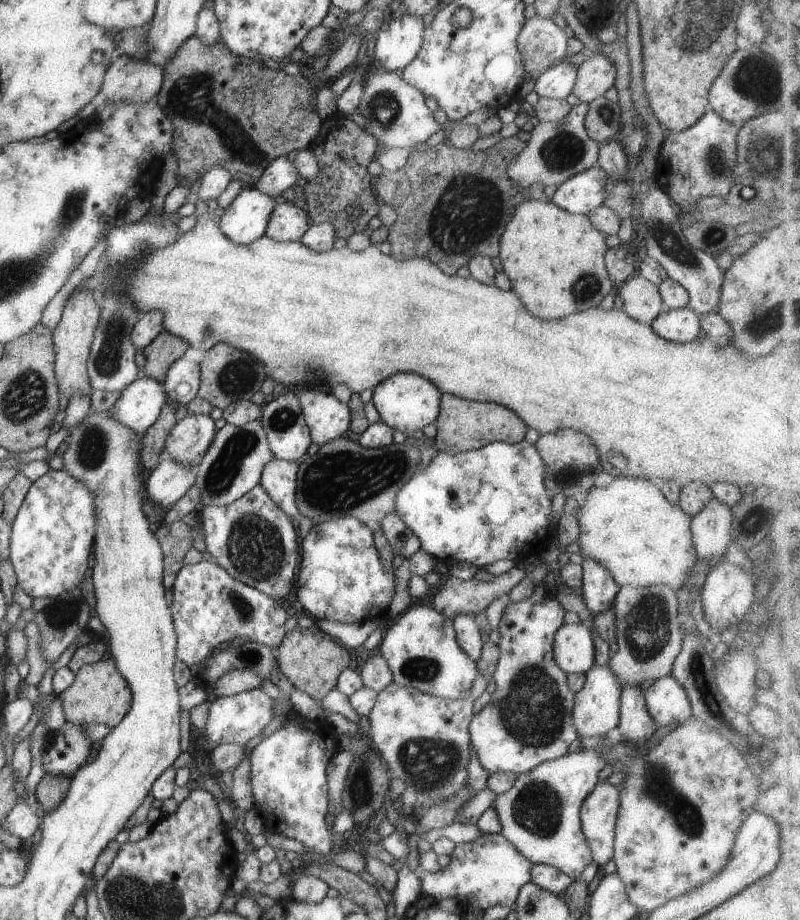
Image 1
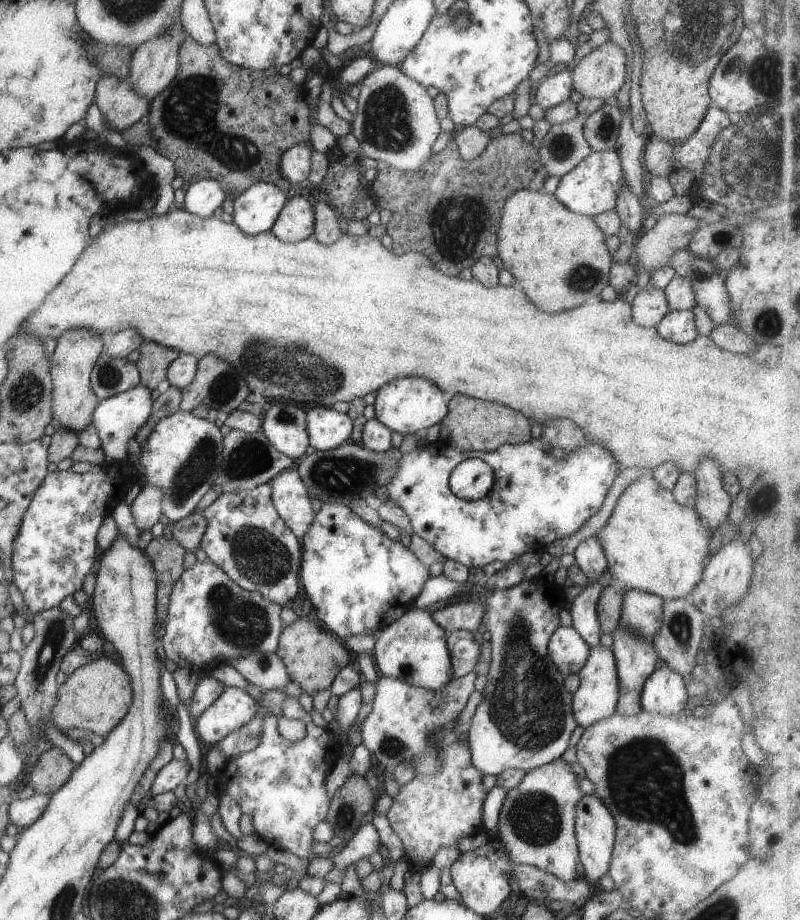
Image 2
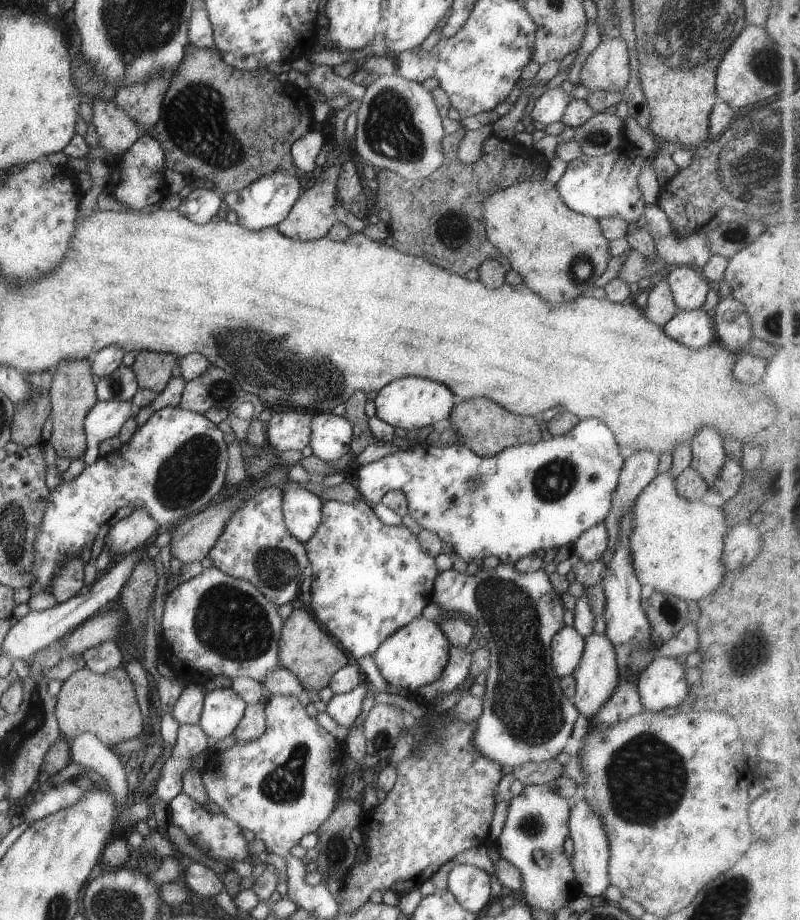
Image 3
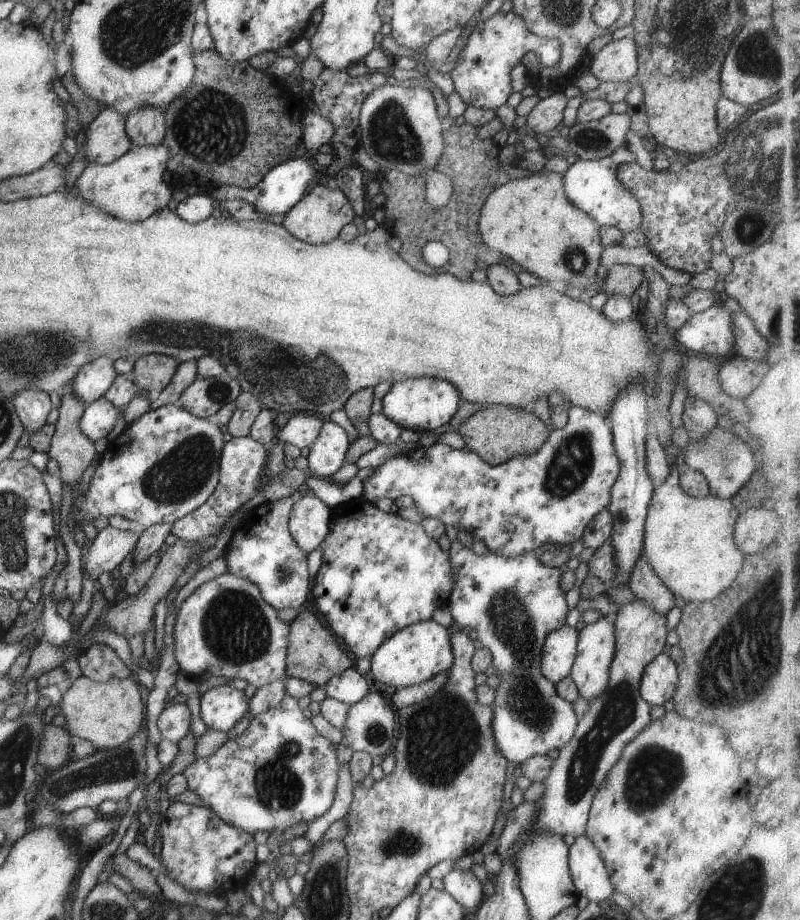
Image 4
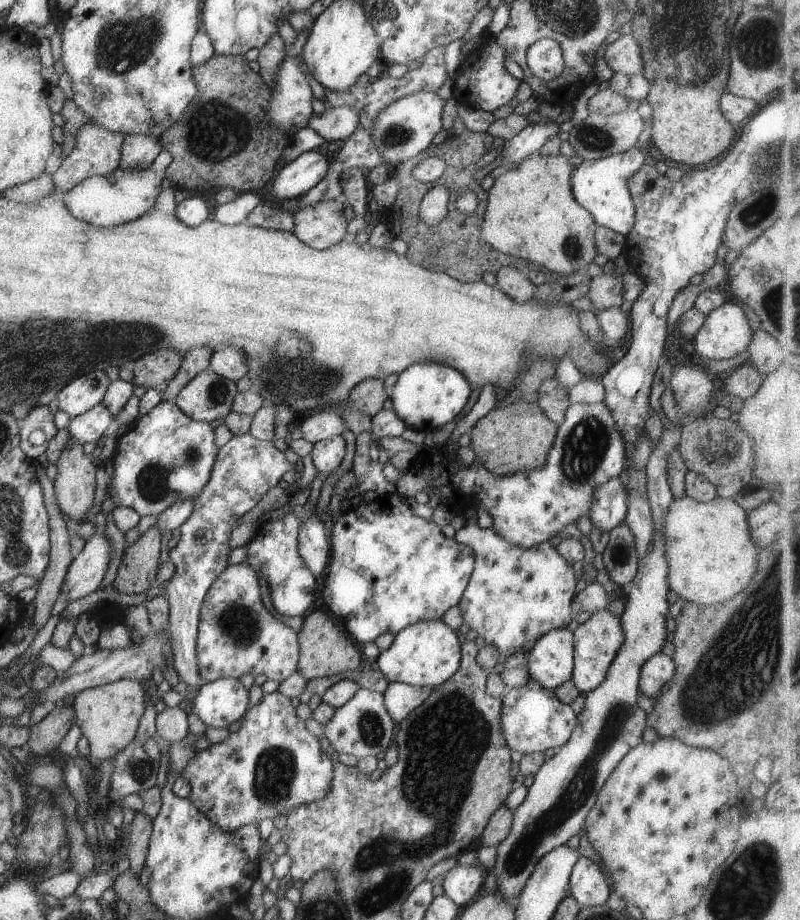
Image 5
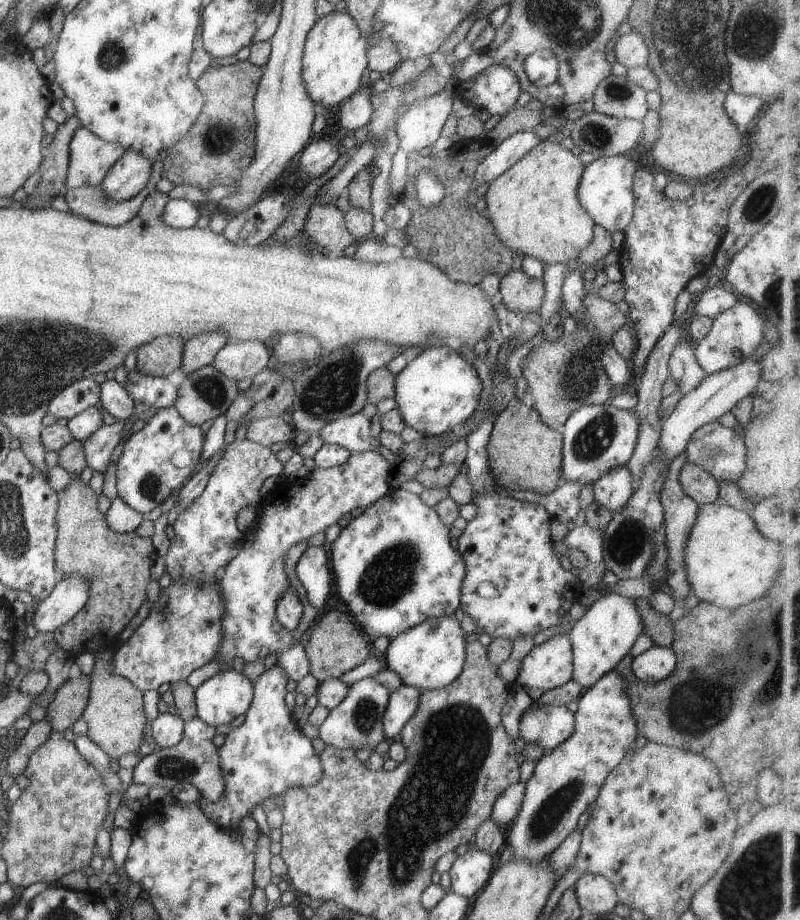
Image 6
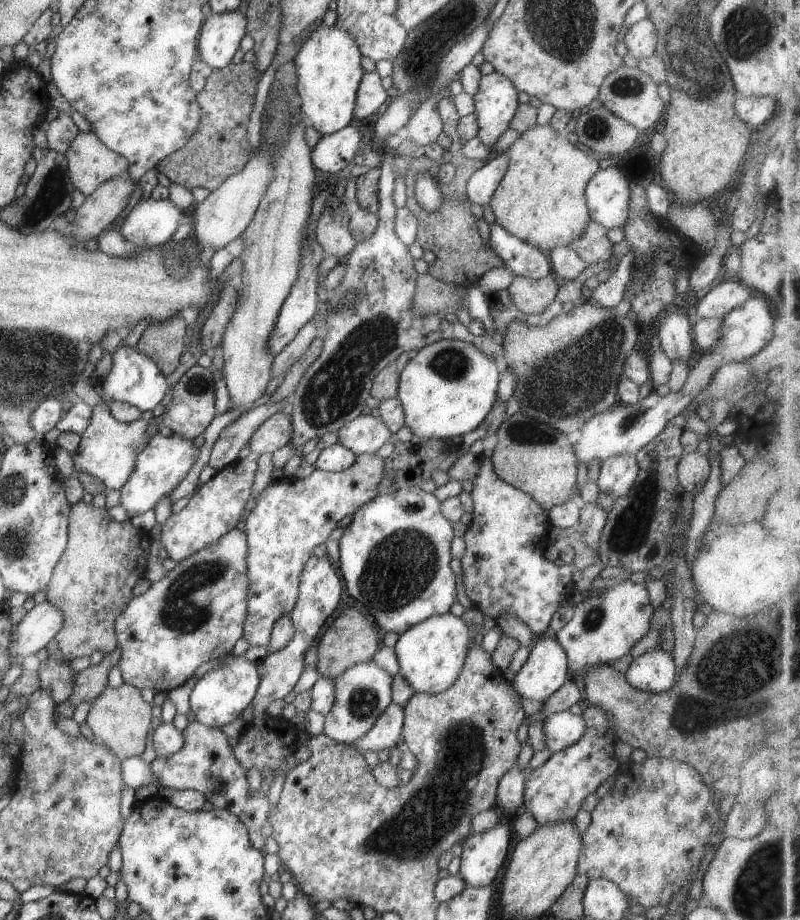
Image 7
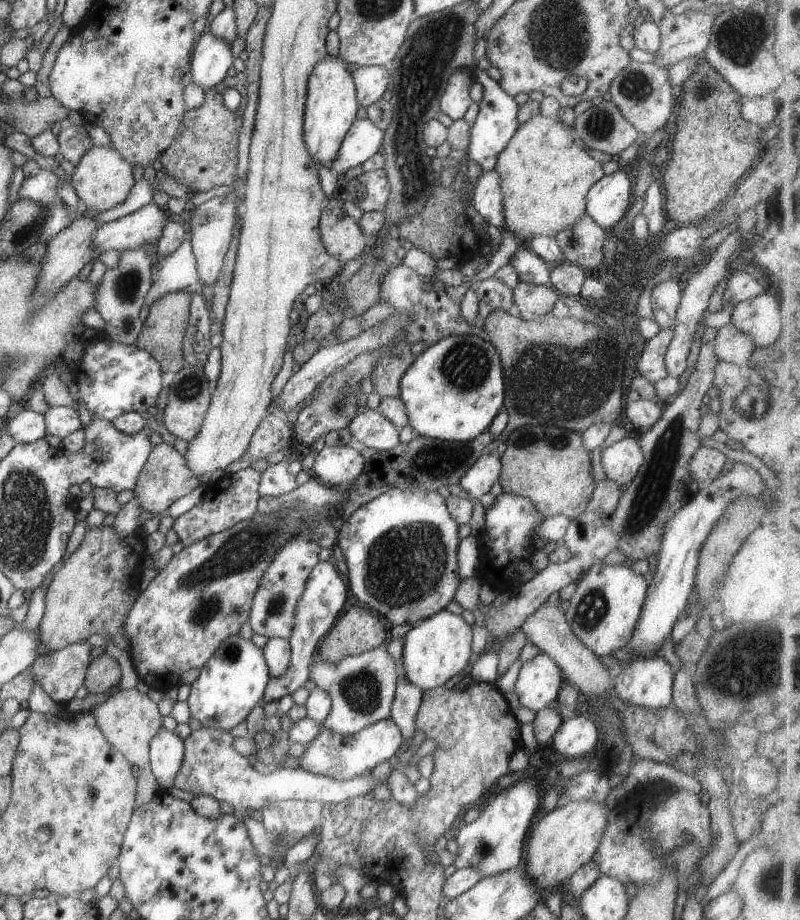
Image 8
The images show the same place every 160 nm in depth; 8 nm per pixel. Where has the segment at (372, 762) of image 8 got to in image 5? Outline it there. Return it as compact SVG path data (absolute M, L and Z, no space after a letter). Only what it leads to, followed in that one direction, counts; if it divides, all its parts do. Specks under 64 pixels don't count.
M391 682L382 694L387 714L397 726L413 708L425 701L432 688Z

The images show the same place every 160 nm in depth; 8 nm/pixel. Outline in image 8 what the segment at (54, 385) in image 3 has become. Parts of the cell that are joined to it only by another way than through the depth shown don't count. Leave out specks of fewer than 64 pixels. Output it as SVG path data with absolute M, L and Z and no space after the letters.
M100 525L87 529L77 550L71 552L67 559L63 559L51 574L53 578L51 578L47 592L45 592L44 614L36 629L39 642L48 648L43 656L86 640L91 634L108 634L115 648L127 652L131 648L131 644L123 632L123 618L139 594L137 592L138 580L143 570L144 556L144 540L138 537L135 531L127 534L125 538L117 538L117 534L111 526Z

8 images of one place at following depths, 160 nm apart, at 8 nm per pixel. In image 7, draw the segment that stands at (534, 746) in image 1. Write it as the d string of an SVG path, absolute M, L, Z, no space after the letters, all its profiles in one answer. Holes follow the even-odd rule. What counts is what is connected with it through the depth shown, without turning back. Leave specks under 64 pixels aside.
M482 452L477 456L480 458L478 469L470 480L472 484L470 492L472 517L462 536L466 545L460 556L460 573L465 596L482 615L489 616L495 622L502 612L513 614L538 639L545 632L557 606L564 603L575 589L571 581L571 574L575 568L572 564L557 567L543 557L547 539L546 531L551 527L546 512L528 494L503 482L494 473L489 457L485 457ZM569 711L547 715L541 725L545 746L549 752L557 752L573 744L584 729L583 719Z

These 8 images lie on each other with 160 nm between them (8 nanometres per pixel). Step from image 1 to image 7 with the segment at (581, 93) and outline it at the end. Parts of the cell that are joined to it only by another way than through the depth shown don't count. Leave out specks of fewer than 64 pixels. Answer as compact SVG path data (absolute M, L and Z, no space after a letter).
M646 18L627 29L622 43L625 45L626 52L639 61L654 53L656 38L656 29Z

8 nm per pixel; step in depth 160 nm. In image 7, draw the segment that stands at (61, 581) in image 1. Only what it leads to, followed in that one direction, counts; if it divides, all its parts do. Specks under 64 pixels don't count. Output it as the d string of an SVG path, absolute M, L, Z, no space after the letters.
M156 433L146 442L146 445L136 454L134 458L133 470L130 470L129 476L125 479L124 485L119 488L119 502L128 518L135 515L143 514L146 510L153 509L156 502L160 498L167 497L170 492L185 478L191 464L195 462L199 448L193 445L193 441L188 438L183 438L177 433L171 433L168 436Z

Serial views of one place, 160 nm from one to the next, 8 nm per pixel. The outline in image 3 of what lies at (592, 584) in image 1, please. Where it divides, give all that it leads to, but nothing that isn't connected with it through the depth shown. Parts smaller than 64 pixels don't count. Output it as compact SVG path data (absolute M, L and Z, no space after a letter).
M603 522L597 523L582 532L571 545L573 555L584 563L600 560L607 548L608 536Z

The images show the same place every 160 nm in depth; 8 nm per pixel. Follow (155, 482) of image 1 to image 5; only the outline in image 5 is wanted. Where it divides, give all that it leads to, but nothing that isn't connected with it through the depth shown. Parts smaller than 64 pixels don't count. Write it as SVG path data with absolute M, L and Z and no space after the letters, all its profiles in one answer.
M99 511L95 514L92 521L95 532L85 542L83 550L69 564L48 616L59 617L67 602L83 598L98 590L111 550L105 536L105 518L104 512Z

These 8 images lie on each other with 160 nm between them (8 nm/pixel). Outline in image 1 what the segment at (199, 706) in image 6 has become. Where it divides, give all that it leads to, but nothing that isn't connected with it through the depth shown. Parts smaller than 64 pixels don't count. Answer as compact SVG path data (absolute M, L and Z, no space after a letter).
M259 687L234 695L215 697L210 701L207 711L204 738L209 742L215 742L215 744L243 745L249 738L259 734L267 722L273 718L272 706L271 697Z

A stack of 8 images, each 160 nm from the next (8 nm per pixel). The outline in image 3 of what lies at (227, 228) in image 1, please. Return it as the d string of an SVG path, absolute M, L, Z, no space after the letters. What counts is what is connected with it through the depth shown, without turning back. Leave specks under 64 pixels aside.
M275 171L250 182L245 188L232 193L219 193L221 200L236 214L236 223L252 231L275 226L289 212L301 193L297 175L288 175Z

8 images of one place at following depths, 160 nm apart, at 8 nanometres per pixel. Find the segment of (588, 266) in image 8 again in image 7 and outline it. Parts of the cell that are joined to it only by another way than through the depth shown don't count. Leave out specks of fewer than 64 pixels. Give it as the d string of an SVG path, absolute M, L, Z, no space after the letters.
M590 220L583 234L571 241L569 248L573 249L587 266L602 266L608 263L612 253L612 243L605 235L606 231L606 228Z

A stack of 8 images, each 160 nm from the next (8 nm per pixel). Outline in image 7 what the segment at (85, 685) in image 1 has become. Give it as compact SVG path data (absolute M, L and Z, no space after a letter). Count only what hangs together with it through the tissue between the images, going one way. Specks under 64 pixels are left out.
M127 683L116 688L106 686L90 704L86 724L95 740L103 743L117 758L139 756L145 748L152 704L143 701L139 689Z

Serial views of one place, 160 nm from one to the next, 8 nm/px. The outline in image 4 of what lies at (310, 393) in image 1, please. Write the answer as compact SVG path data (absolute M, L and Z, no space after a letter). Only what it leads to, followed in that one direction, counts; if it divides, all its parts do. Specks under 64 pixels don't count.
M323 418L318 435L308 447L308 469L315 477L330 477L344 465L343 456L349 445L347 432L337 423Z

